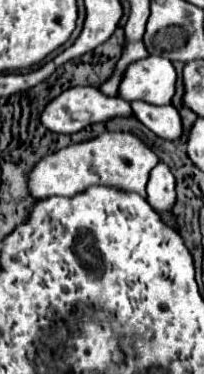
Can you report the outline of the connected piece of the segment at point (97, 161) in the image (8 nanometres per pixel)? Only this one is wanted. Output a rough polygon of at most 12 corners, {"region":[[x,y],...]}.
{"region":[[102,133],[44,157],[36,199],[104,185],[146,197],[158,155],[132,133]]}

